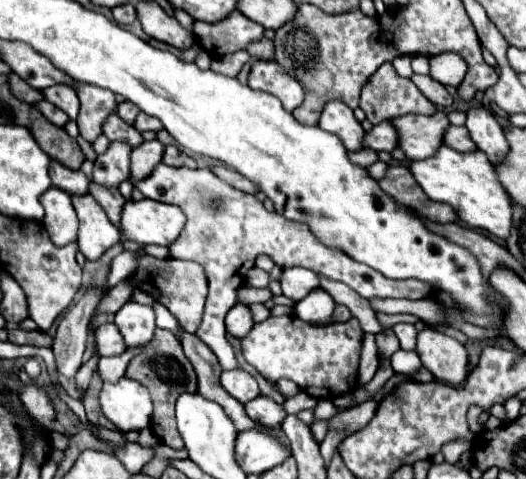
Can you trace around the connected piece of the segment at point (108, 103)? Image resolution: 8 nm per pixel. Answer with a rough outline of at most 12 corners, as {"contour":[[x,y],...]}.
{"contour":[[77,85],[79,133],[93,143],[117,111],[113,93]]}

